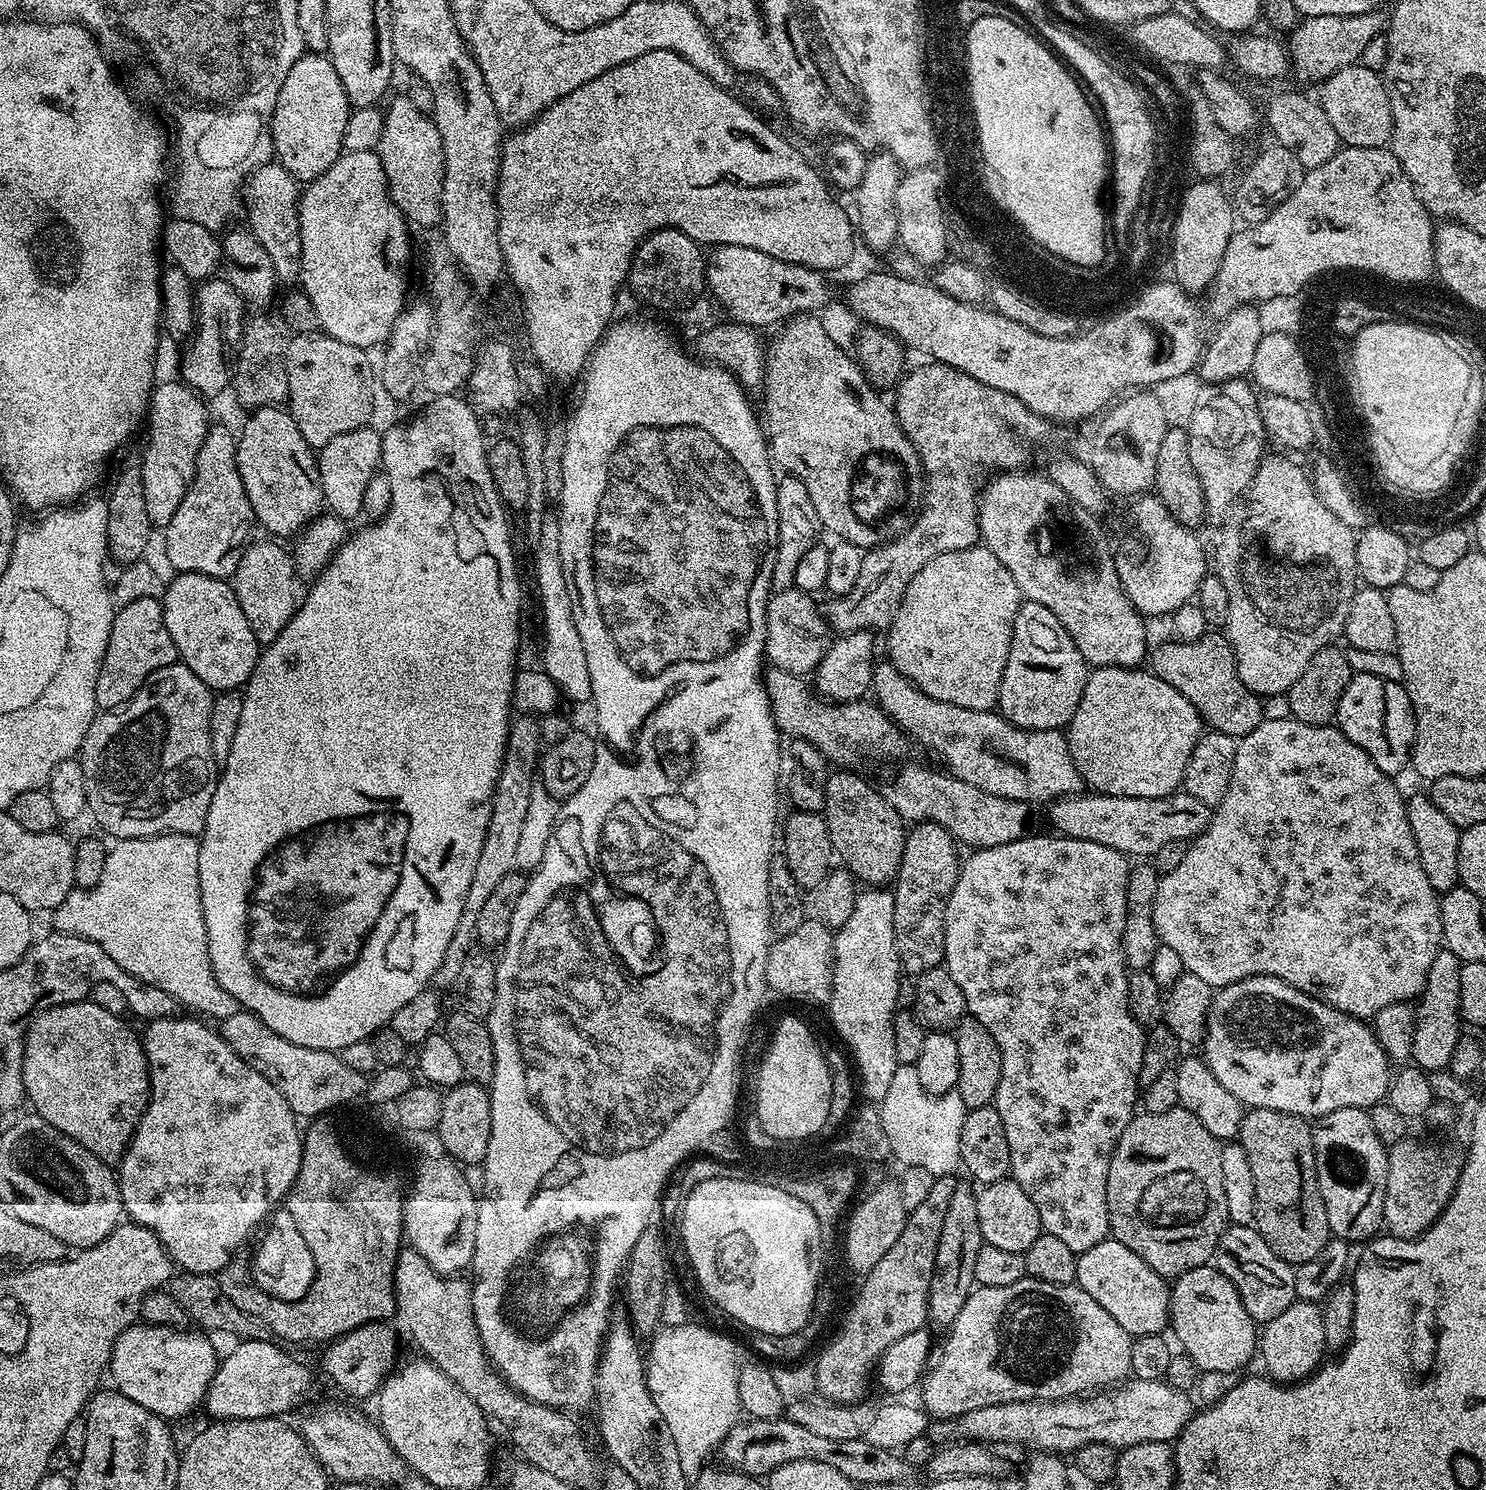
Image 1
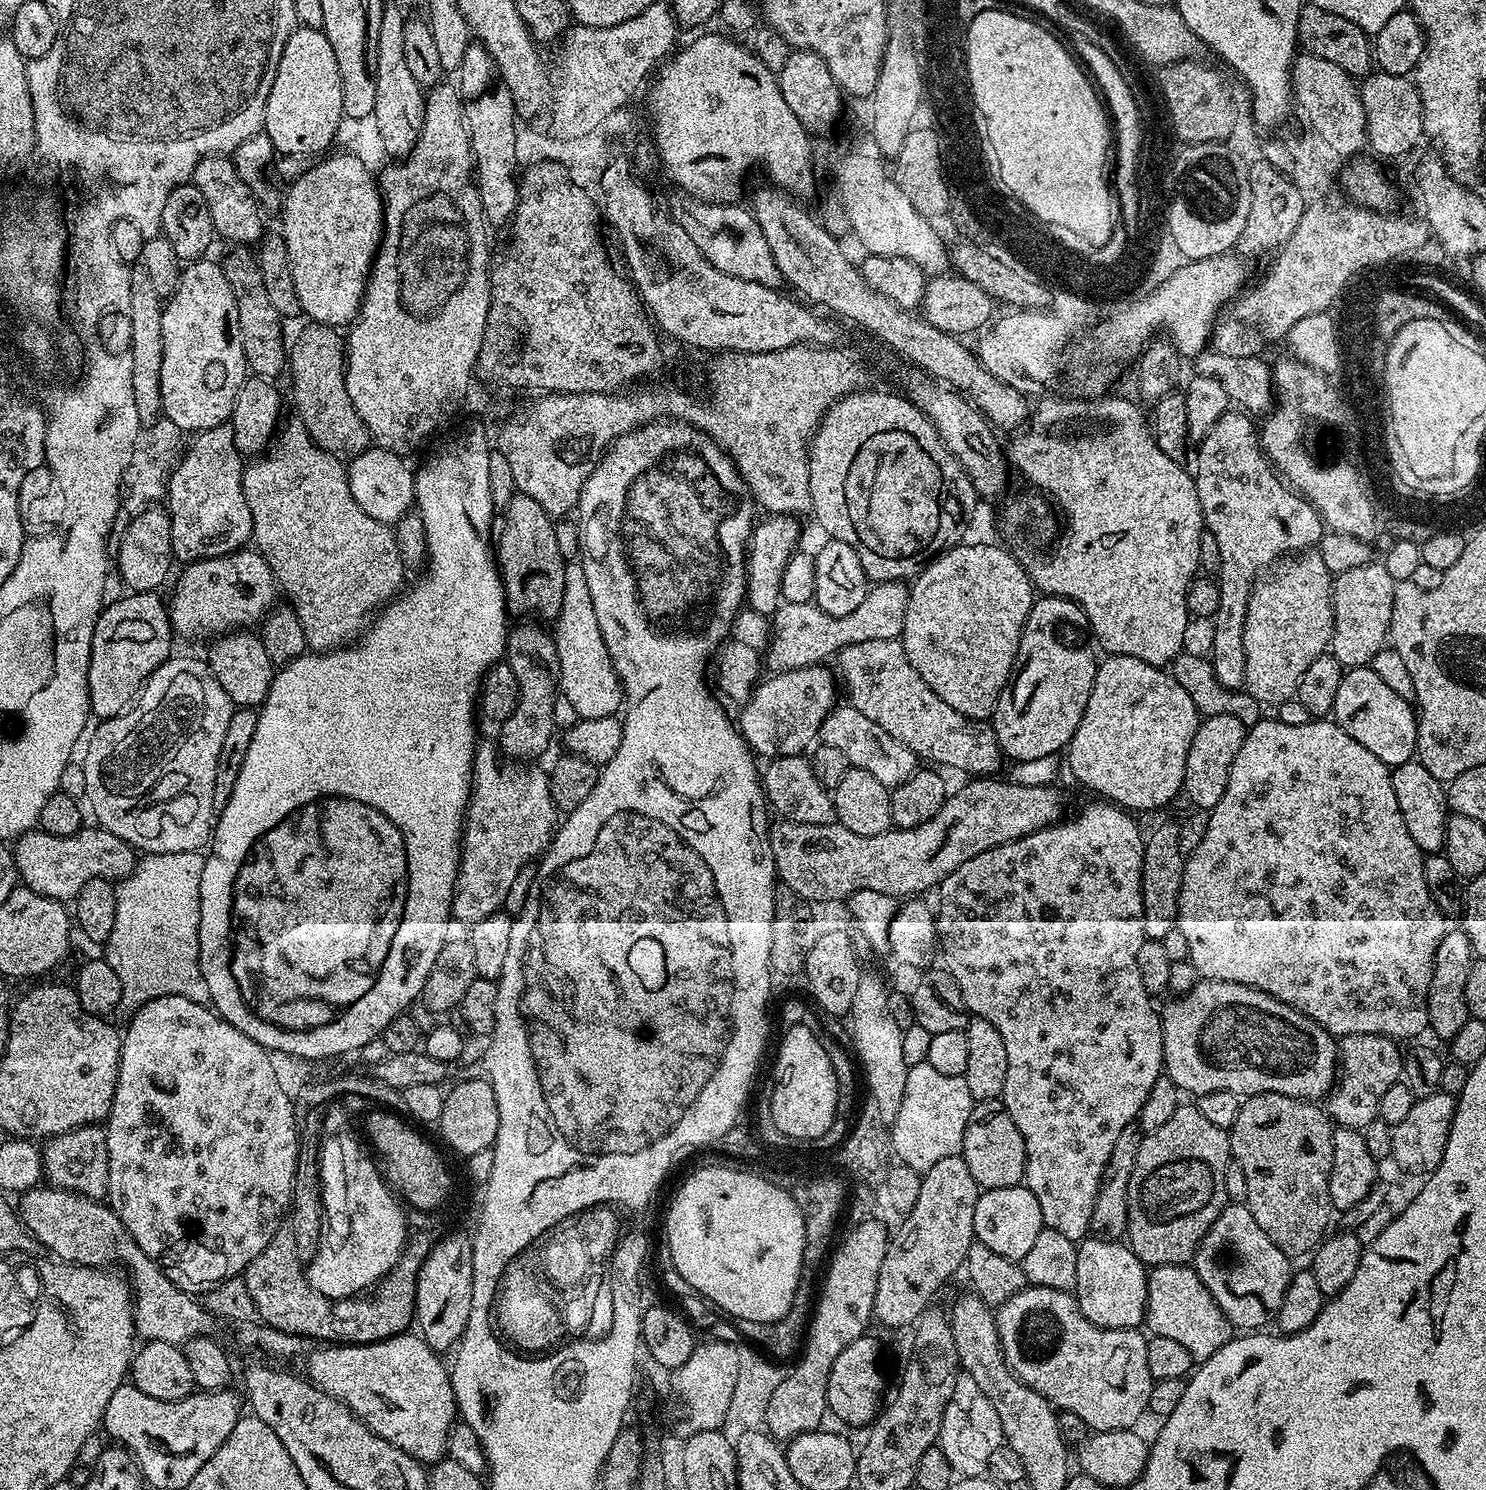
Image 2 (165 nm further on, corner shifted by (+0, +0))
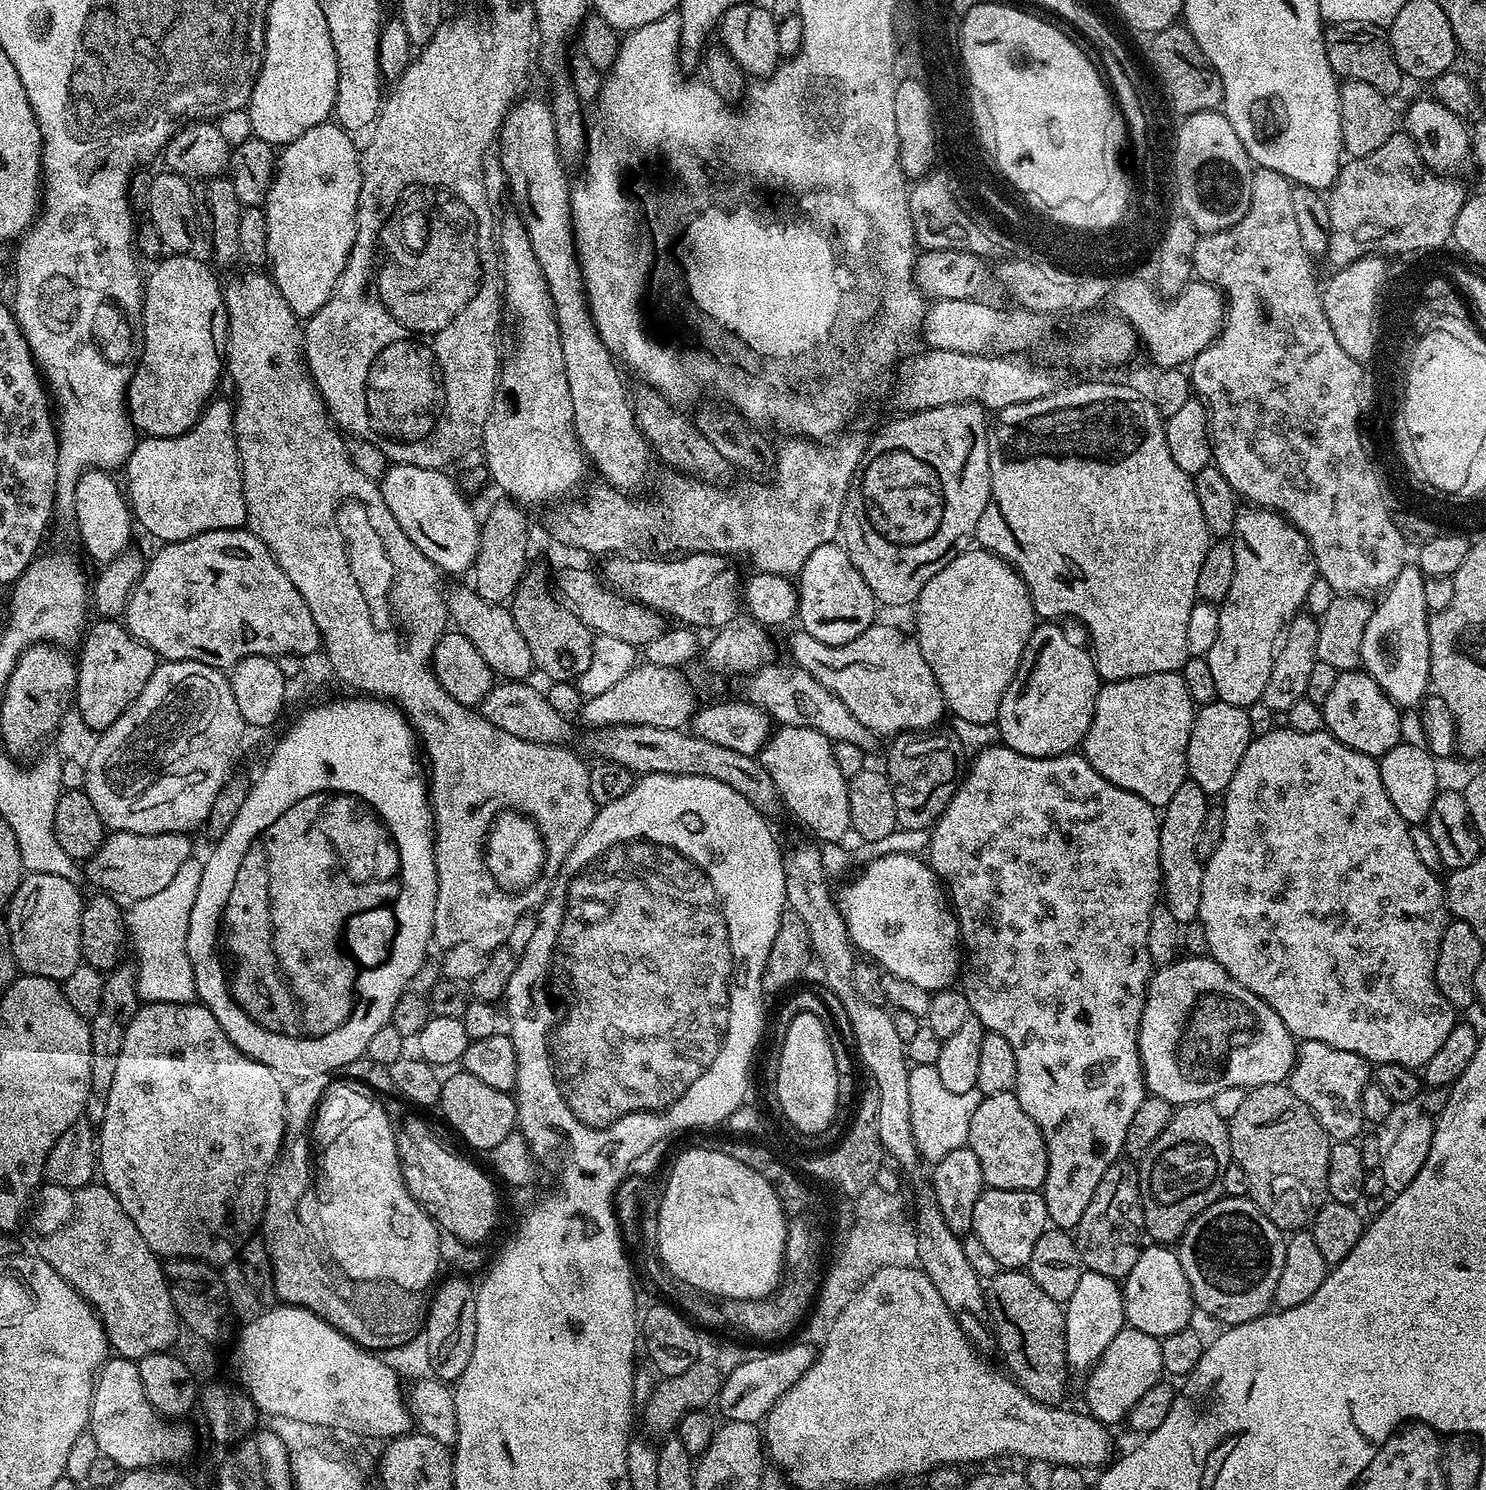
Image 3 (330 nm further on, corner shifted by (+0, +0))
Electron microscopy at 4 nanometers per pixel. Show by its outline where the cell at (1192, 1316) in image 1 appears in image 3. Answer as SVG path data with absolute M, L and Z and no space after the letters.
M1155 1242L1144 1246L1134 1268L1122 1280L1122 1291L1127 1327L1142 1330L1142 1334L1163 1338L1193 1323L1192 1287L1186 1278L1186 1270L1182 1270L1179 1255L1171 1247Z

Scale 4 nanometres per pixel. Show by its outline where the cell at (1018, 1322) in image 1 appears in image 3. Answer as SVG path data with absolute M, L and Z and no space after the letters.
M1126 1326L1114 1338L1114 1342L1106 1346L1102 1358L1098 1358L1096 1365L1087 1373L1088 1381L1084 1384L1087 1411L1105 1426L1113 1426L1119 1420L1121 1423L1127 1417L1130 1406L1134 1406L1134 1402L1138 1402L1138 1398L1142 1398L1150 1386L1161 1383L1164 1375L1160 1340Z

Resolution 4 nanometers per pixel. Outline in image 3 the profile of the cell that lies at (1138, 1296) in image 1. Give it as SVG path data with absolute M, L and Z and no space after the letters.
M1085 1270L1078 1278L1078 1286L1074 1294L1070 1294L1064 1310L1064 1349L1068 1359L1069 1369L1073 1373L1087 1373L1098 1358L1114 1342L1114 1338L1124 1327L1124 1293L1121 1285L1115 1279L1103 1274Z

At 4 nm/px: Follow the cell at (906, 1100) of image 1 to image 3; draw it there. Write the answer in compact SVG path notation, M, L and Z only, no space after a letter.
M913 1065L909 1069L911 1129L915 1144L923 1161L935 1164L950 1154L951 1150L965 1147L969 1136L970 1120L981 1104L983 1096L977 1089L966 1094L954 1094L939 1079L935 1065Z

